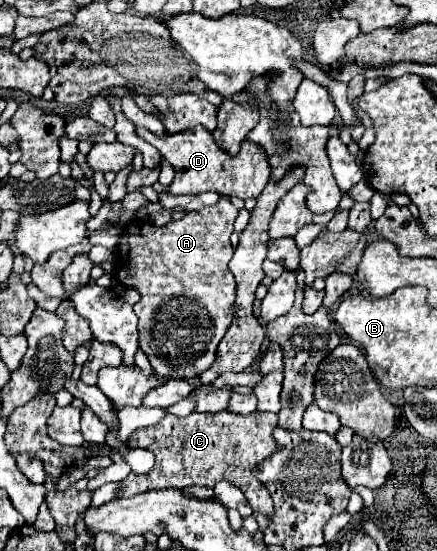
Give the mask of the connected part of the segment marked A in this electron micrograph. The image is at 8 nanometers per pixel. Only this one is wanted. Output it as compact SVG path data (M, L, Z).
M219 198L215 206L189 212L161 228L149 220L133 220L121 230L115 254L117 280L125 288L135 288L141 294L141 300L133 306L139 318L139 350L149 358L153 372L159 378L195 378L215 362L217 346L233 322L235 312L233 274L229 272L227 264L235 252L229 236L233 234L237 214L239 210L231 204L229 198Z

